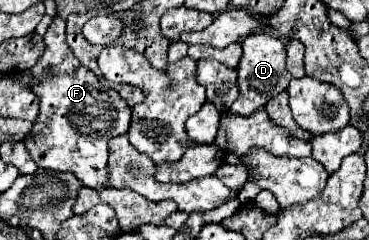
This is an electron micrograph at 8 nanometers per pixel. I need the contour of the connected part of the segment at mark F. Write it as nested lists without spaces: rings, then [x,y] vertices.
[[[55,17],[53,23],[49,25],[45,37],[45,51],[37,59],[37,63],[31,67],[31,73],[49,73],[45,81],[31,85],[33,93],[39,95],[41,99],[41,113],[37,123],[33,125],[31,133],[25,137],[27,151],[33,155],[33,161],[43,167],[43,169],[53,169],[53,171],[69,171],[75,173],[75,177],[91,189],[103,189],[107,183],[107,141],[123,135],[129,129],[131,121],[131,109],[129,105],[119,97],[119,93],[111,87],[105,87],[99,77],[85,69],[69,49],[65,41],[65,19]]]

